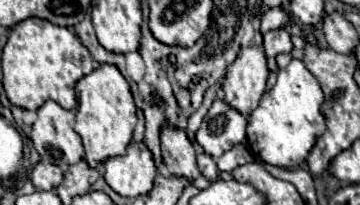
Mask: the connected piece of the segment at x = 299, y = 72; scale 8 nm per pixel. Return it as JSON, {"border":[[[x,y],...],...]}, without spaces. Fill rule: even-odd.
{"border":[[[292,60],[278,72],[278,82],[272,92],[266,92],[258,108],[250,114],[248,122],[248,146],[256,158],[266,164],[286,170],[298,168],[310,154],[316,140],[326,130],[326,118],[322,114],[324,92],[318,80],[310,74],[302,60]]]}

